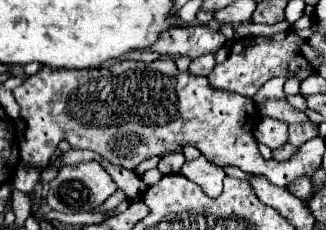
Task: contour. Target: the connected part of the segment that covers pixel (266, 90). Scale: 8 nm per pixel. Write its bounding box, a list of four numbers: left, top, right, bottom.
[253,77,287,103]

